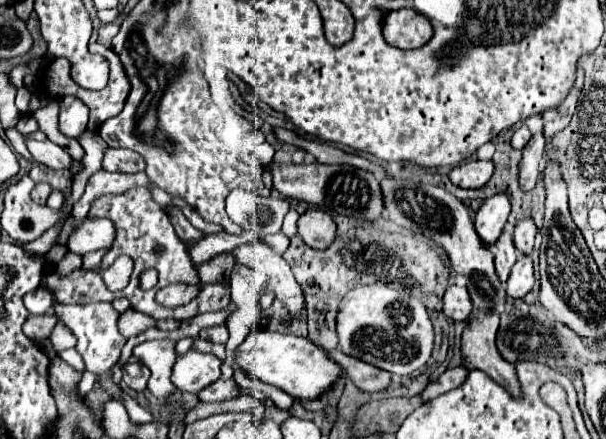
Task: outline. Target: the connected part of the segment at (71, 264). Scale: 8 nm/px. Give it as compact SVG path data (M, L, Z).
M67 251L65 257L57 263L57 271L59 271L61 275L67 275L67 273L71 273L71 271L77 269L77 267L81 267L81 255L77 255L77 253L73 253L73 251Z

